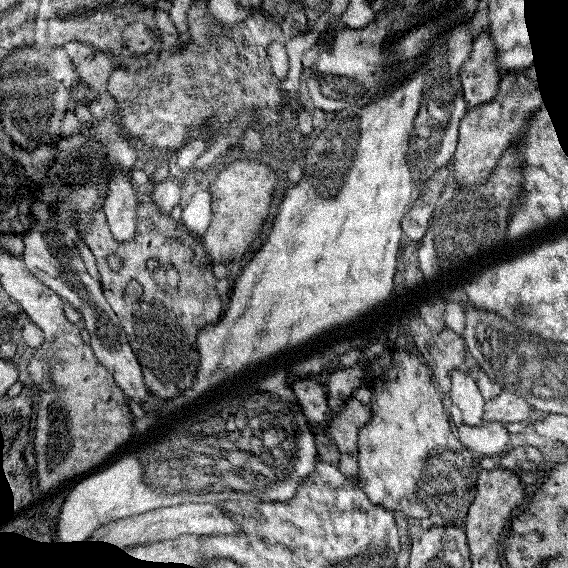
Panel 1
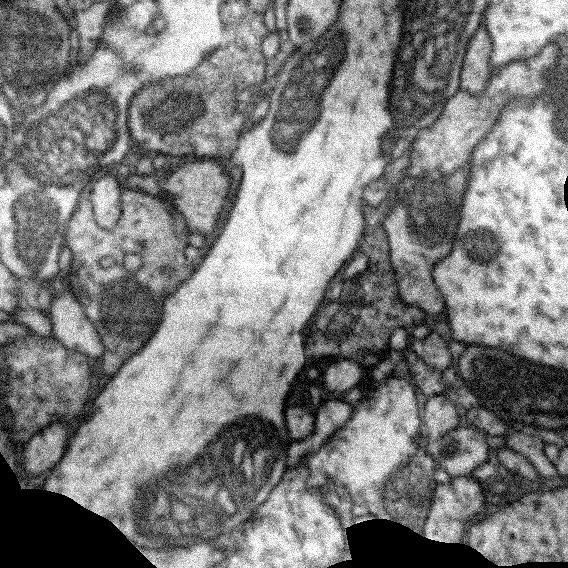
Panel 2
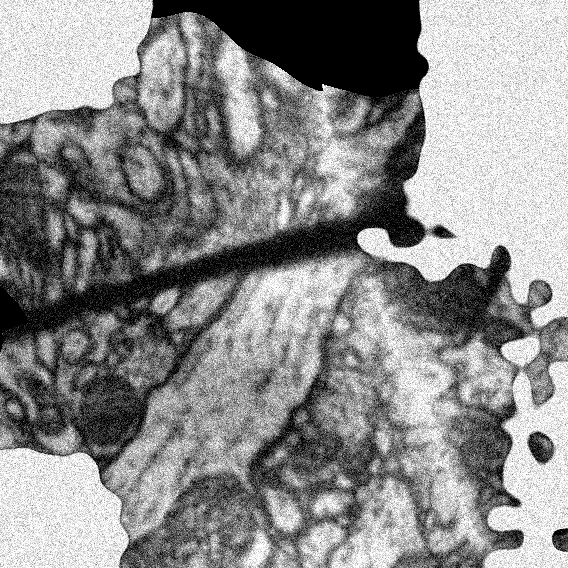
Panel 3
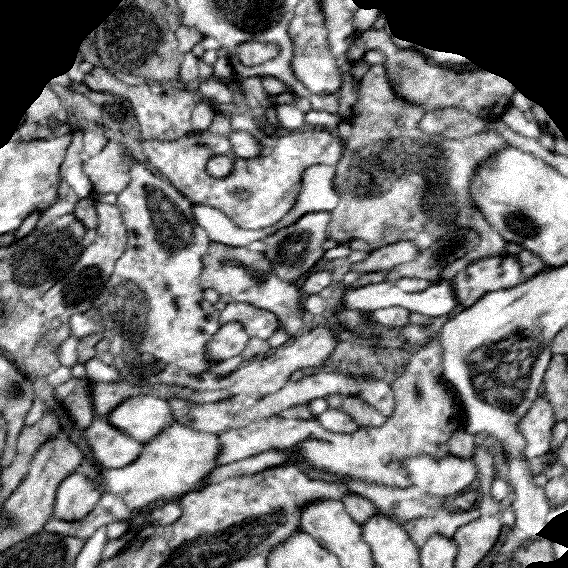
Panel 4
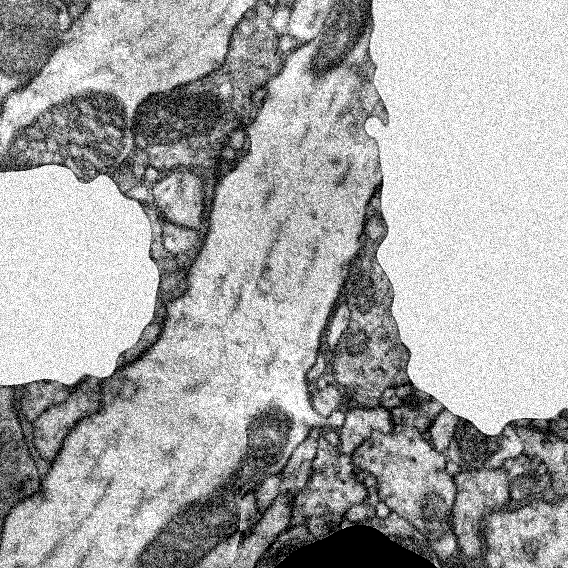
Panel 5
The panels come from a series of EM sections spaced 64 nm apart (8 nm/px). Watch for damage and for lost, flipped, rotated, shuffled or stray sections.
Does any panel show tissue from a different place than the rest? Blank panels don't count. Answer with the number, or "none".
4

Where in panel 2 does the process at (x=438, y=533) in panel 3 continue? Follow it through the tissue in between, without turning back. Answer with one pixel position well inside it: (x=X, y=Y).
(x=459, y=452)

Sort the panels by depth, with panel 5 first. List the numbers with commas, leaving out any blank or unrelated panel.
5, 2, 1, 3

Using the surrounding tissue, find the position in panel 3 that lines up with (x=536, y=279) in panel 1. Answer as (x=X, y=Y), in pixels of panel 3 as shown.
(x=538, y=391)

